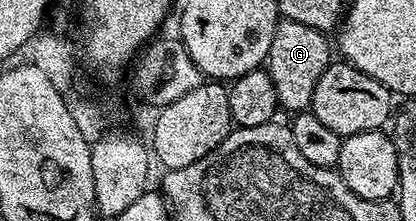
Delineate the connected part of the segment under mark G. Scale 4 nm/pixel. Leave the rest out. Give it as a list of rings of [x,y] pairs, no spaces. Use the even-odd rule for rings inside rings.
[[[283,19],[276,22],[266,68],[274,83],[276,100],[281,110],[304,111],[311,106],[318,79],[322,79],[322,71],[326,71],[334,57],[334,53],[328,50],[328,40],[325,34],[314,31],[314,27]]]

